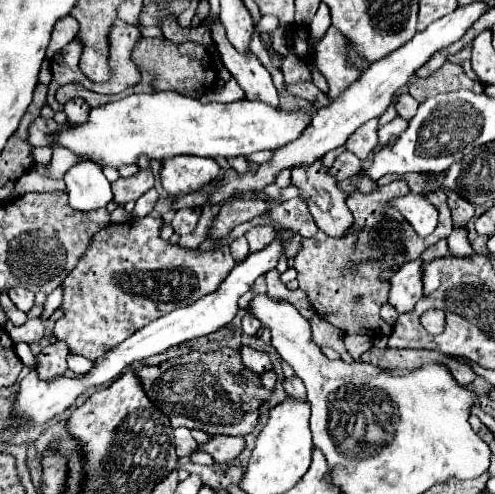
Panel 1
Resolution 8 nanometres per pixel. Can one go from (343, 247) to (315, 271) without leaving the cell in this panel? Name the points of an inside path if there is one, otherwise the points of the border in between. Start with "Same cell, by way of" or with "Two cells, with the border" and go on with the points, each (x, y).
Same cell, by way of (328, 256)

